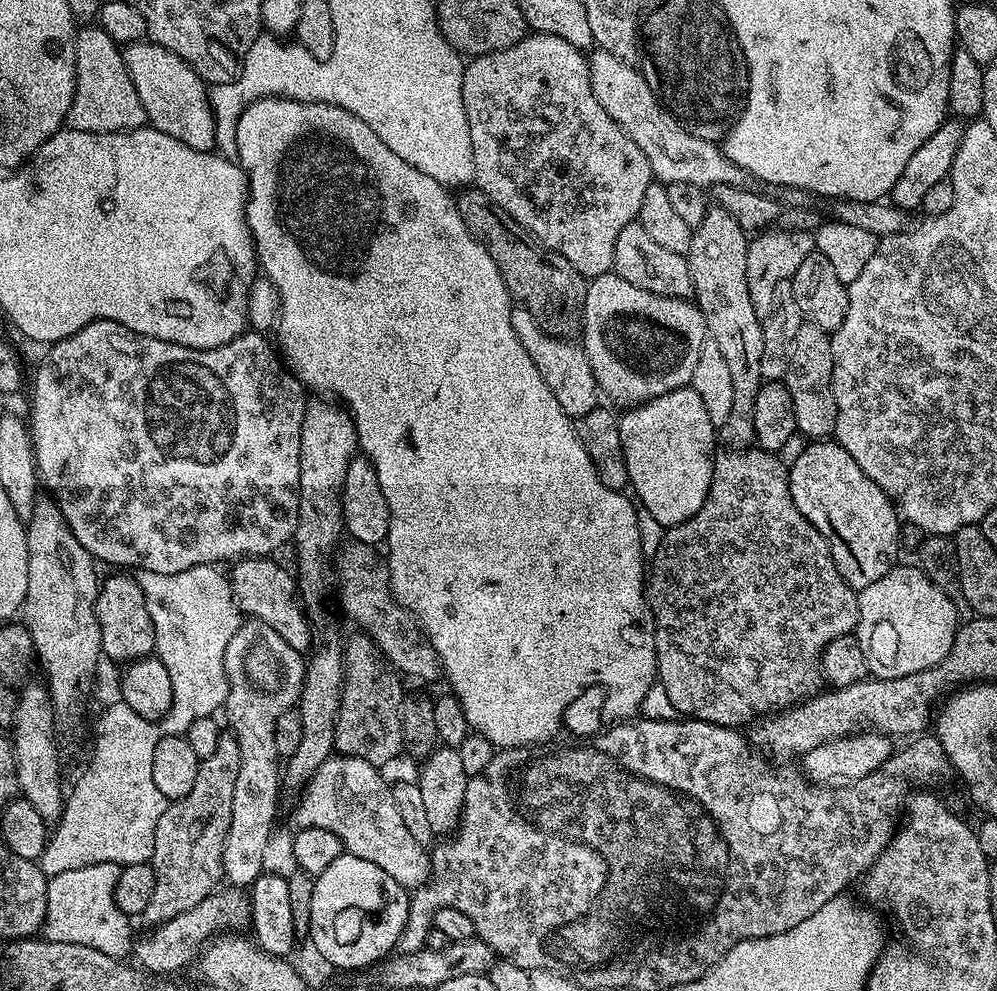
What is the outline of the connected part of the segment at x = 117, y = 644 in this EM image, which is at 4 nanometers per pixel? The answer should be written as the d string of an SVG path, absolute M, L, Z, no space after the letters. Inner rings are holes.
M120 570L117 576L103 577L96 594L96 621L100 627L100 650L112 660L131 662L143 660L156 651L154 626L150 622L150 610L146 610L146 598L135 575Z

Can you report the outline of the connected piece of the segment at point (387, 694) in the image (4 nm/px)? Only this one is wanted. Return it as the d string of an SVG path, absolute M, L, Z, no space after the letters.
M359 630L353 633L342 644L344 689L334 726L335 751L341 756L362 758L374 766L385 766L406 748L402 734L402 702L406 688L400 685L401 677L385 661L376 643Z

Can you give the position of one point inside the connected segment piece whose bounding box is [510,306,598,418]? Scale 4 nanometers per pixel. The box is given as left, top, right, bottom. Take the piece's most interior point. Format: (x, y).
(564, 367)

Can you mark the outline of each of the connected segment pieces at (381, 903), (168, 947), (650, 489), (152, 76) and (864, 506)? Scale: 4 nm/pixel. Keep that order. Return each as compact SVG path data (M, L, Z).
M347 854L334 858L315 881L308 936L317 954L336 968L379 965L399 945L406 926L410 899L406 889L374 862Z
M240 886L221 887L212 895L202 898L202 902L198 902L190 910L178 914L173 920L153 927L152 937L144 936L141 940L139 937L134 944L137 960L135 963L148 974L176 972L188 959L191 961L194 954L199 953L213 938L221 934L243 933L251 922L252 905L249 893Z
M679 388L670 394L648 400L627 409L625 416L619 417L622 434L622 454L626 458L626 474L631 491L636 491L635 499L639 507L650 511L651 517L667 530L677 524L691 520L702 502L706 502L712 481L712 458L718 447L718 432L713 428L710 417L702 403L702 398L691 388Z
M151 42L130 44L123 49L124 65L142 98L142 106L148 115L148 124L186 142L194 150L211 152L216 148L214 114L209 85L178 54Z
M835 439L805 443L802 454L788 468L788 485L794 506L826 538L834 566L849 586L857 590L870 586L897 563L902 525L898 509Z

